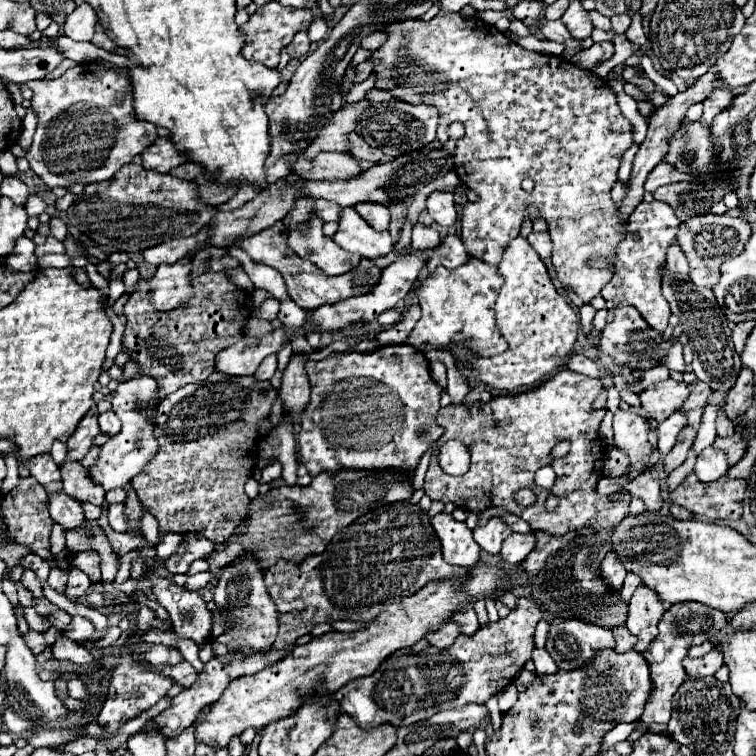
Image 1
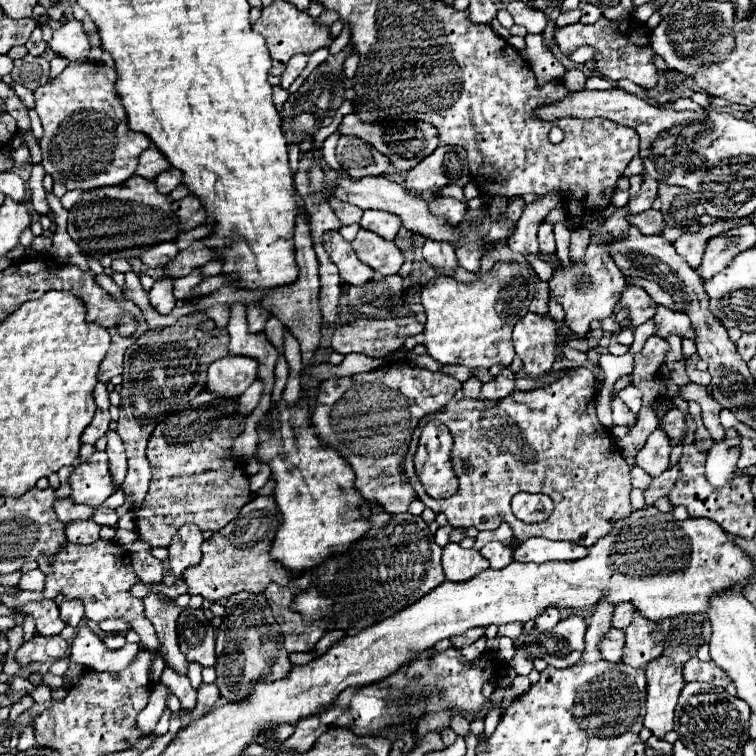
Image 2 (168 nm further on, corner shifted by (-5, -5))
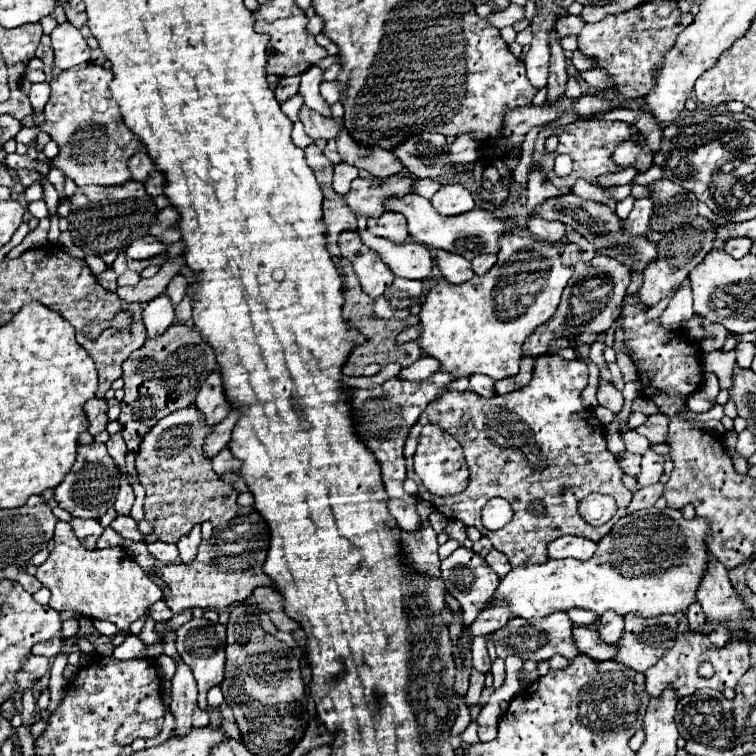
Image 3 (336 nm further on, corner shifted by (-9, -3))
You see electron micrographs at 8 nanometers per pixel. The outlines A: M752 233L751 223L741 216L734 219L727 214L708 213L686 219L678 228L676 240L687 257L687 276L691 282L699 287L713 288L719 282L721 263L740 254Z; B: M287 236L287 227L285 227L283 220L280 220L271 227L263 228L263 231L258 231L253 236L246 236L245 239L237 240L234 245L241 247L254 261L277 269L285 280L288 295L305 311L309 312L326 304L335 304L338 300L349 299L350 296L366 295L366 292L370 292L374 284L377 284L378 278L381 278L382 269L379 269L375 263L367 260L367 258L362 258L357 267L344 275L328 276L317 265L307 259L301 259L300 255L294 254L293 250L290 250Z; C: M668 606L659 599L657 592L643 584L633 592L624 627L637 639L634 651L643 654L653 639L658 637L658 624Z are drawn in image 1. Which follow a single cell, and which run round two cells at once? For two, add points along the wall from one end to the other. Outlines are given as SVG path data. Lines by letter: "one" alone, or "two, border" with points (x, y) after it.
A: one
B: one
C: one

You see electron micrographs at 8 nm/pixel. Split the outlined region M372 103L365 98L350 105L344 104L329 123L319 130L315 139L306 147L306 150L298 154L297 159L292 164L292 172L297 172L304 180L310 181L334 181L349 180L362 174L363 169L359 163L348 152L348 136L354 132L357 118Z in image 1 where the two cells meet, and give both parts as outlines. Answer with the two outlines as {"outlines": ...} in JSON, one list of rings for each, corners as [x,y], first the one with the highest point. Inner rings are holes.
{"outlines":[[[[365,98],[350,105],[344,104],[301,153],[303,158],[312,160],[314,156],[322,152],[348,152],[349,133],[354,132],[357,118],[371,104]]],[[[322,152],[312,160],[304,159],[299,153],[296,158],[292,172],[297,172],[305,181],[349,180],[363,172],[349,152]]]]}

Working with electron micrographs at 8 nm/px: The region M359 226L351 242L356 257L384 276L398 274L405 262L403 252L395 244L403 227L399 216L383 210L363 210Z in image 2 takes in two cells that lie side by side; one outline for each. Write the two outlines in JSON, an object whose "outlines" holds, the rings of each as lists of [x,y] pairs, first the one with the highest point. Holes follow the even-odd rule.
{"outlines":[[[[373,209],[363,210],[359,226],[391,241],[395,241],[403,227],[399,216]]],[[[360,227],[351,245],[361,262],[384,276],[398,274],[398,270],[405,262],[403,252],[398,249],[395,241],[381,238],[371,230]]]]}

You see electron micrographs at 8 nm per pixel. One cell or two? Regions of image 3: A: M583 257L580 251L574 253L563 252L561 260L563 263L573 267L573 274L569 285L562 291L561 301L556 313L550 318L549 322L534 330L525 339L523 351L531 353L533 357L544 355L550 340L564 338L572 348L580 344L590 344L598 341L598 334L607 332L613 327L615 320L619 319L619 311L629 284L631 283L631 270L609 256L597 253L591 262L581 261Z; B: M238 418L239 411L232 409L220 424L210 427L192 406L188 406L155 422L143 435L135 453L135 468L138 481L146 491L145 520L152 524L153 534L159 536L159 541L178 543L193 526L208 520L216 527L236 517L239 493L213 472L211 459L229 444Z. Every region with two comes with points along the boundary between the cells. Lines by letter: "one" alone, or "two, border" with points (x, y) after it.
A: one
B: two, border (213, 427), (202, 444), (202, 452), (210, 459)

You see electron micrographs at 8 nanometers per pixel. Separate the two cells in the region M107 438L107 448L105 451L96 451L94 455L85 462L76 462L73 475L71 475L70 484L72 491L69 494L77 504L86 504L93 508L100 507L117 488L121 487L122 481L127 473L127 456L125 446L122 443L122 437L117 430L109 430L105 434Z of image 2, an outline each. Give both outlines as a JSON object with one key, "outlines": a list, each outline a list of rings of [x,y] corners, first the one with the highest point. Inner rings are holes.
{"outlines":[[[[108,429],[108,433],[105,434],[105,438],[107,438],[105,454],[107,454],[109,458],[109,470],[113,476],[115,484],[120,488],[127,473],[125,446],[122,443],[122,437],[119,436],[117,430]]],[[[96,451],[85,462],[76,462],[69,494],[77,504],[100,507],[117,490],[109,470],[109,458],[105,451]]]]}

